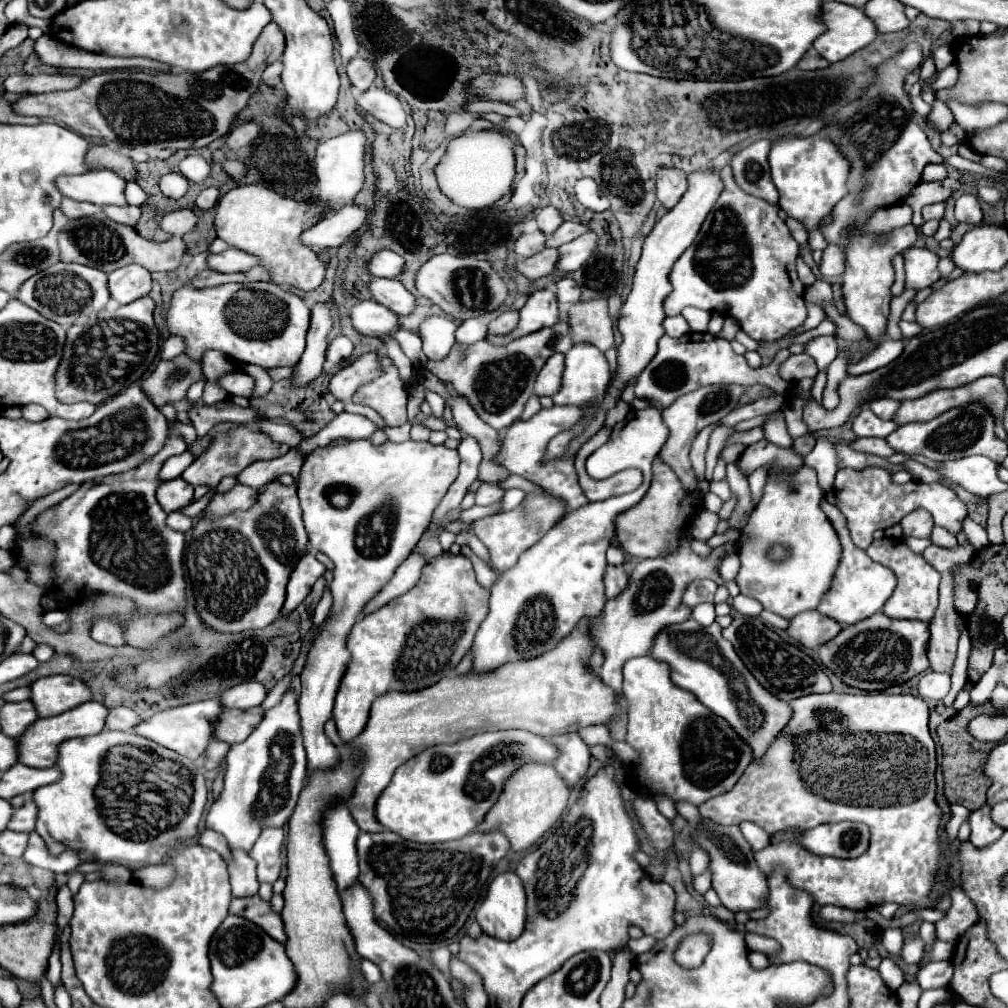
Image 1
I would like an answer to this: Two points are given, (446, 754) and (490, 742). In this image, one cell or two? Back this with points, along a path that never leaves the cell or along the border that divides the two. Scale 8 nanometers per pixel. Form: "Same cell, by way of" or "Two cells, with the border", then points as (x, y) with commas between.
Same cell, by way of (468, 749)

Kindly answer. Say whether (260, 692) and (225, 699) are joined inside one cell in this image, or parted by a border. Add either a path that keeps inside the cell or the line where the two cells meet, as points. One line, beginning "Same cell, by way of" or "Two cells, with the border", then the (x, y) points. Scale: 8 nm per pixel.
Same cell, by way of (242, 694)

